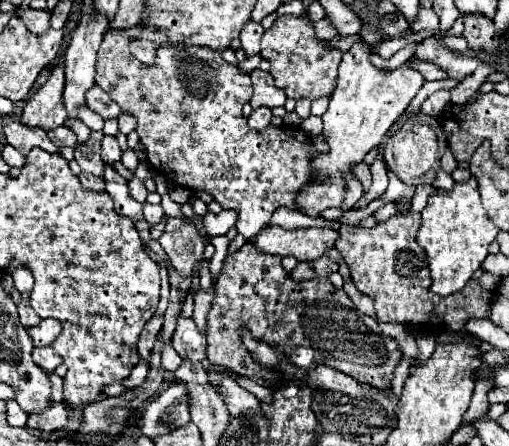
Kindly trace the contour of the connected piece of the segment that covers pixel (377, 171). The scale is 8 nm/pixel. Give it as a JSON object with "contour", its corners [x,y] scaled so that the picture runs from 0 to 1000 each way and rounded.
{"contour":[[[739,354],[727,370],[731,390],[731,415],[719,435],[695,462],[694,469],[707,469],[719,464],[731,448],[749,439],[762,419],[762,390],[756,368],[747,354]]]}

